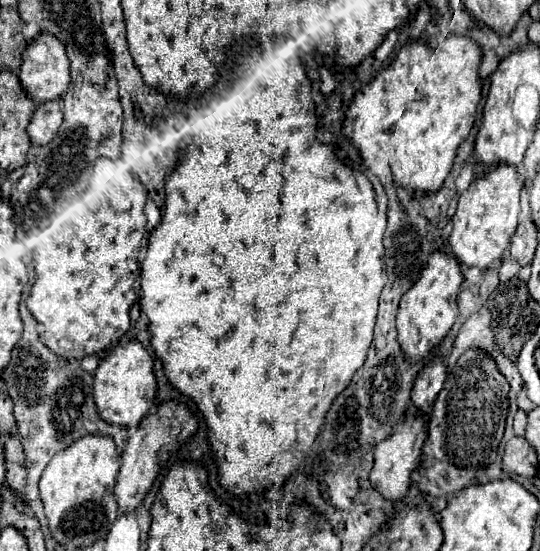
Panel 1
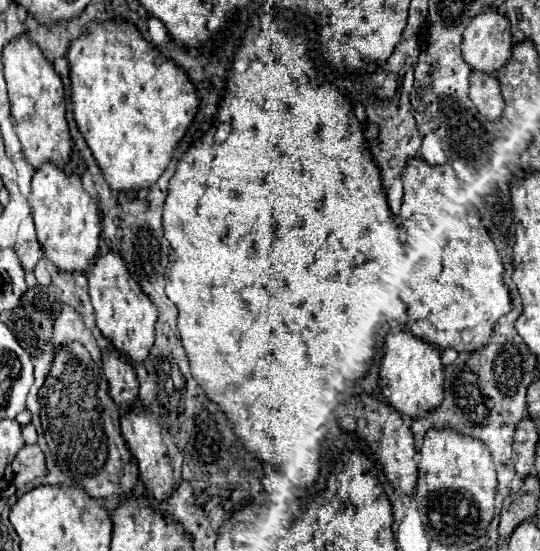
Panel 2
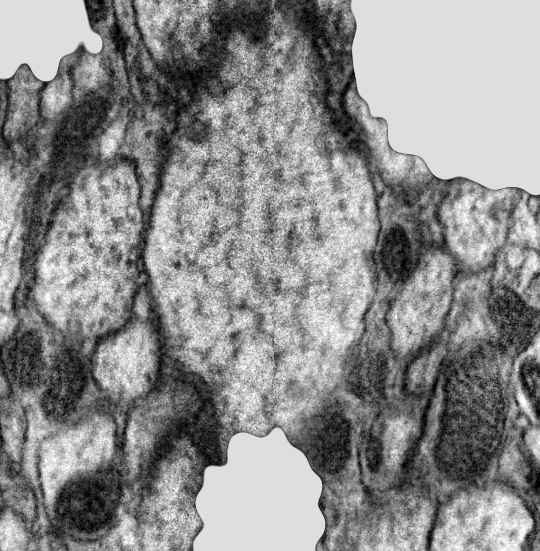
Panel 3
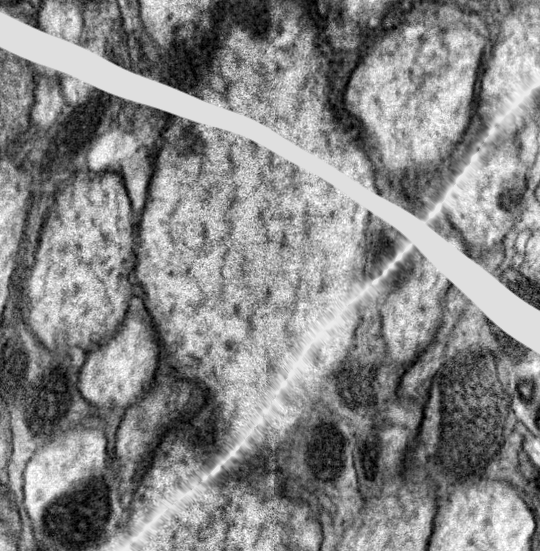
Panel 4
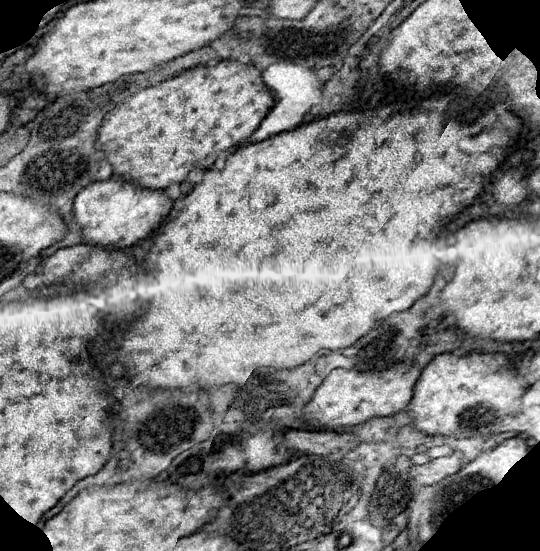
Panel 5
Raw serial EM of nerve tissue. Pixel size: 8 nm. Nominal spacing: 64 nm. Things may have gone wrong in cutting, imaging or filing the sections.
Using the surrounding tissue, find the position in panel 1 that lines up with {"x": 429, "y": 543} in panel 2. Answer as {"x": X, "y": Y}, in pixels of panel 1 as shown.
{"x": 109, "y": 543}

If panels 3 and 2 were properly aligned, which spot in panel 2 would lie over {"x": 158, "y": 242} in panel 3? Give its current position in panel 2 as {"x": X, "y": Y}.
{"x": 384, "y": 237}

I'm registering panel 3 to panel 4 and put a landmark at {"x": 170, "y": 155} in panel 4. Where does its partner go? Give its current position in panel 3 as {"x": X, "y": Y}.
{"x": 179, "y": 141}

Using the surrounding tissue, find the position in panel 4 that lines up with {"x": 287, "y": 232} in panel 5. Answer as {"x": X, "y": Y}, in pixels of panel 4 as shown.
{"x": 235, "y": 233}

